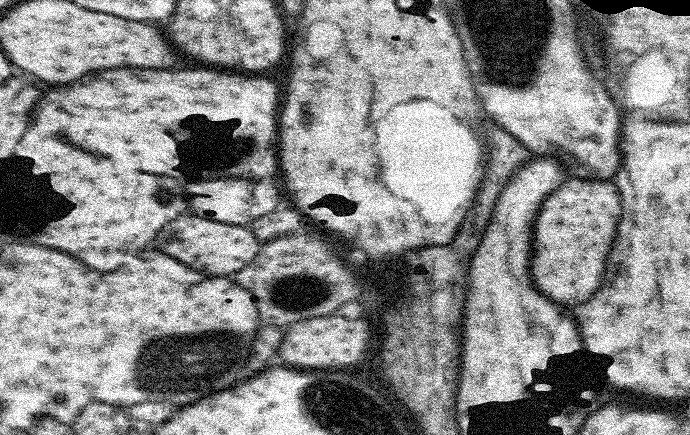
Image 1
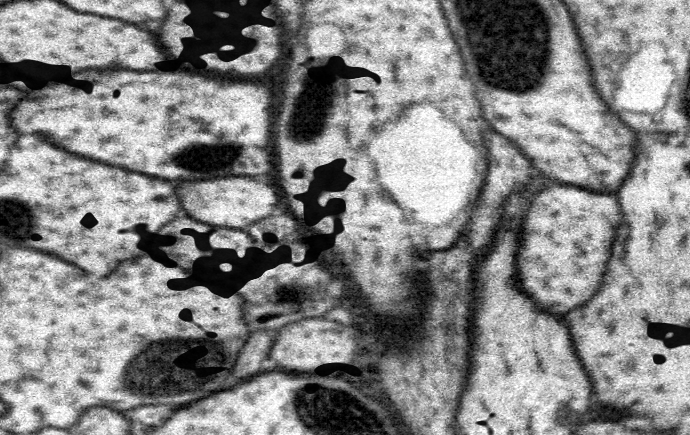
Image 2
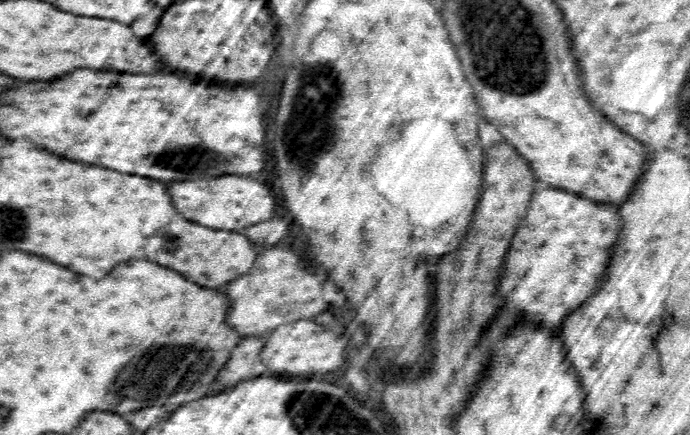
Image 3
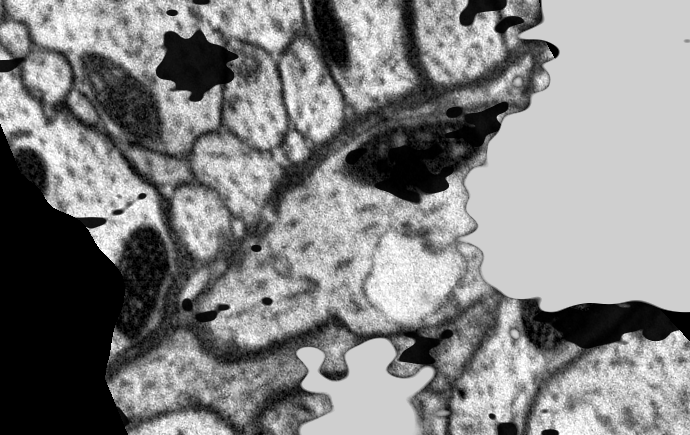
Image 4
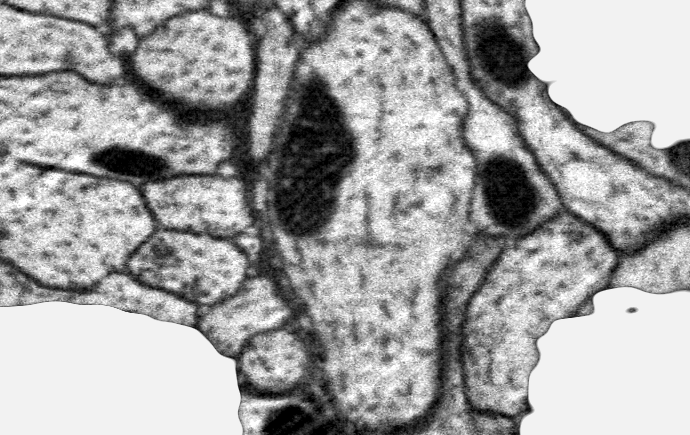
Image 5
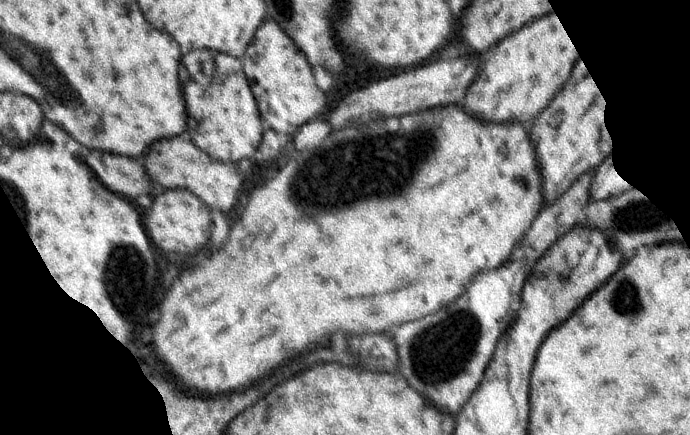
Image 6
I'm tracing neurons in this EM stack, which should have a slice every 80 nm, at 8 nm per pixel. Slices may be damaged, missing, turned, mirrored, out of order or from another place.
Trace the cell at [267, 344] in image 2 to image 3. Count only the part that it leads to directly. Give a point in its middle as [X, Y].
[245, 359]

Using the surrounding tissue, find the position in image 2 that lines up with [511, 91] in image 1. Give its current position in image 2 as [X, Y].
[511, 91]

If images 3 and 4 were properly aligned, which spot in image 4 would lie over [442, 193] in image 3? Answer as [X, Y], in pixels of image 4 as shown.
[404, 298]

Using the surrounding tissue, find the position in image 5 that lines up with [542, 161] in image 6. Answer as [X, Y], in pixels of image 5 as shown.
[393, 18]

